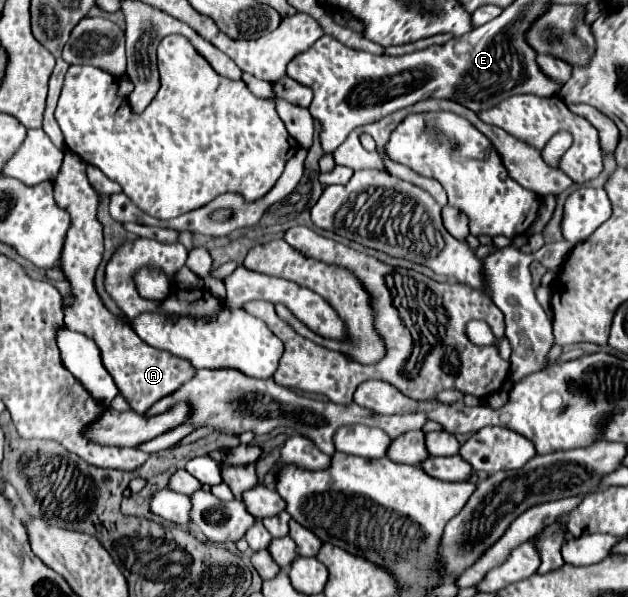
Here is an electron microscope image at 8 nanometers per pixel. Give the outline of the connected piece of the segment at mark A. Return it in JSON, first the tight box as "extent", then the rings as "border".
{"extent":[54,150,195,414],"border":[[[65,150],[65,160],[61,166],[61,174],[54,180],[54,199],[57,205],[71,214],[71,228],[65,236],[65,248],[61,254],[61,268],[71,282],[75,302],[65,312],[65,326],[73,332],[81,332],[89,336],[101,350],[101,360],[107,372],[113,376],[119,392],[129,402],[131,410],[137,414],[145,414],[159,398],[175,392],[185,382],[189,382],[195,374],[195,368],[169,352],[161,352],[157,348],[149,348],[129,324],[121,322],[117,316],[113,316],[101,302],[101,298],[95,292],[93,276],[103,256],[103,228],[97,220],[97,208],[99,208],[99,194],[91,188],[85,174],[87,164],[75,156],[75,152]]]}

